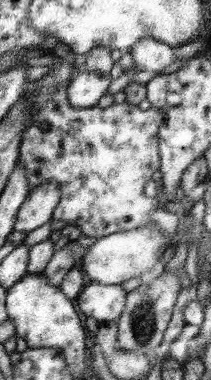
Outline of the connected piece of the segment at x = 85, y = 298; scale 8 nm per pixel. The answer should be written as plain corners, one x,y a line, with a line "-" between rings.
87,282
83,291
76,297
83,315
92,317
103,325
107,321
117,321
126,309
127,292
119,285
103,285
101,282

